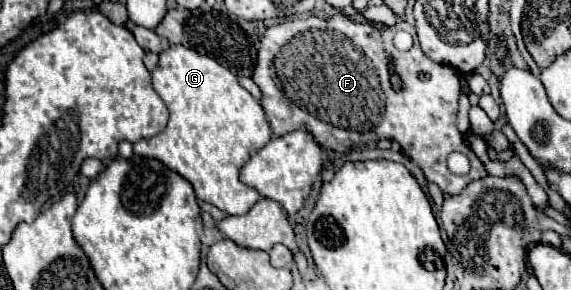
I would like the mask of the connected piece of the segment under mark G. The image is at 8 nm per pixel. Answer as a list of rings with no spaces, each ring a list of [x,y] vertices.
[[[170,45],[166,51],[160,53],[160,61],[152,71],[152,87],[166,103],[170,111],[170,121],[162,133],[134,143],[134,153],[140,157],[154,157],[174,173],[182,175],[194,187],[194,193],[200,201],[212,203],[226,215],[244,215],[260,199],[260,195],[254,189],[240,183],[240,167],[272,137],[270,125],[264,119],[266,115],[260,103],[244,87],[240,87],[236,75],[230,69],[182,45]]]

